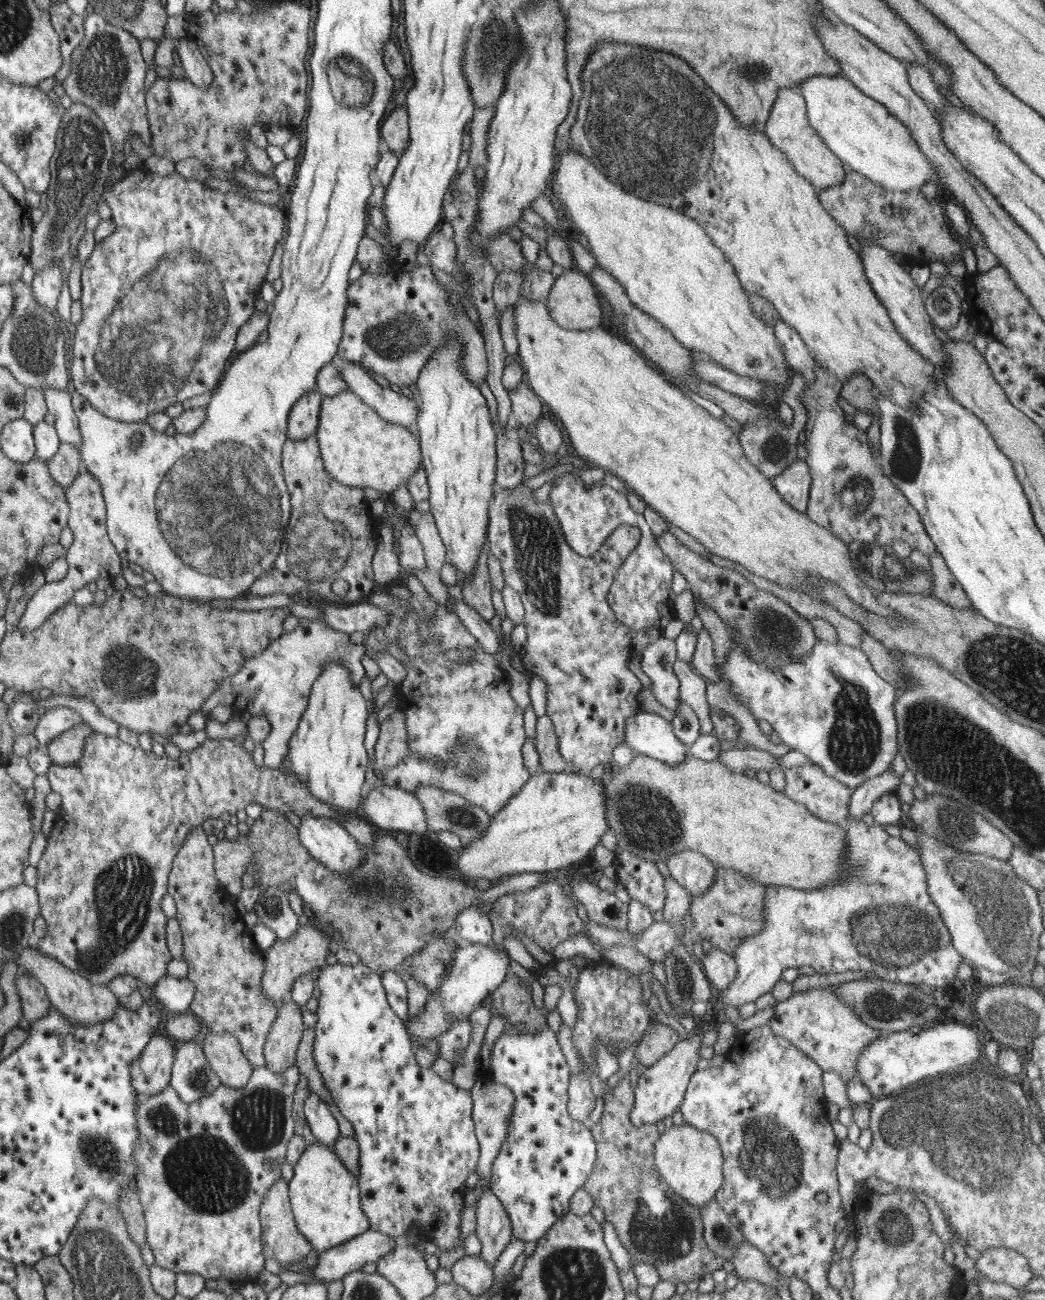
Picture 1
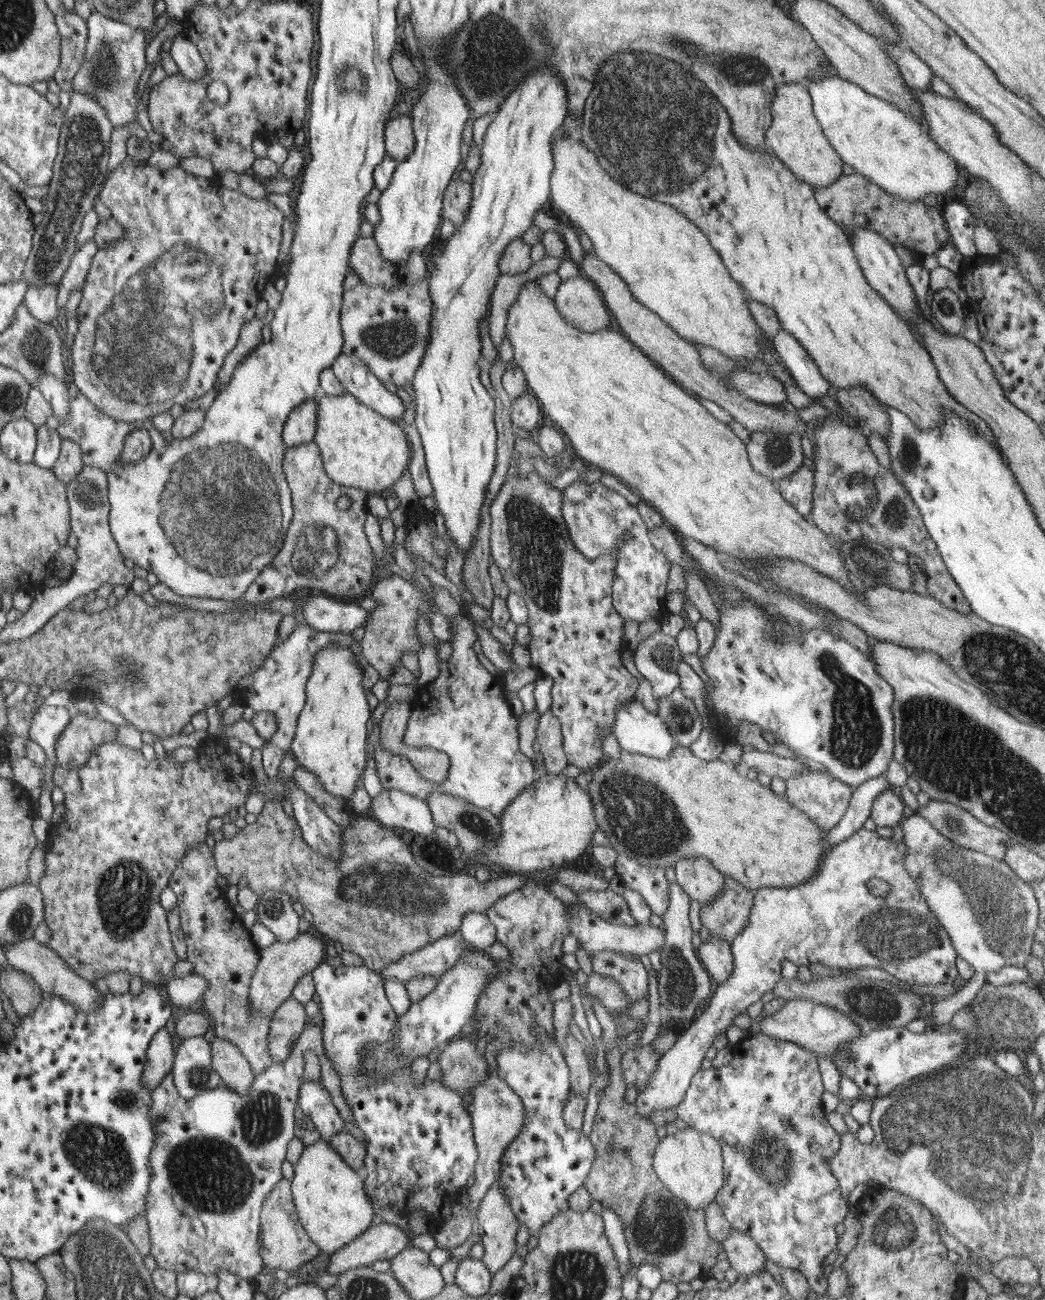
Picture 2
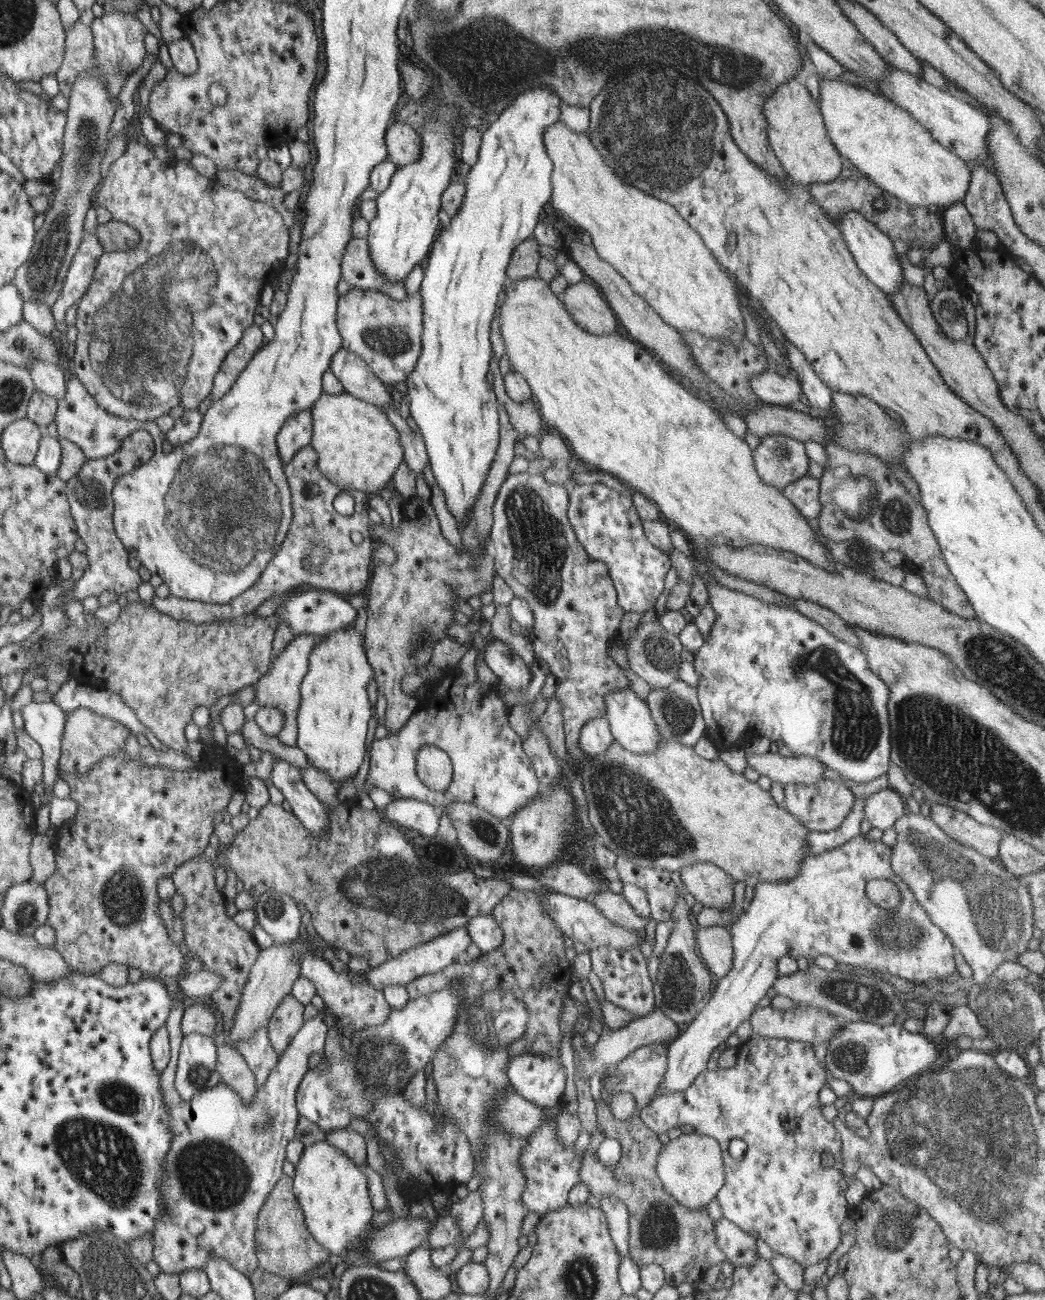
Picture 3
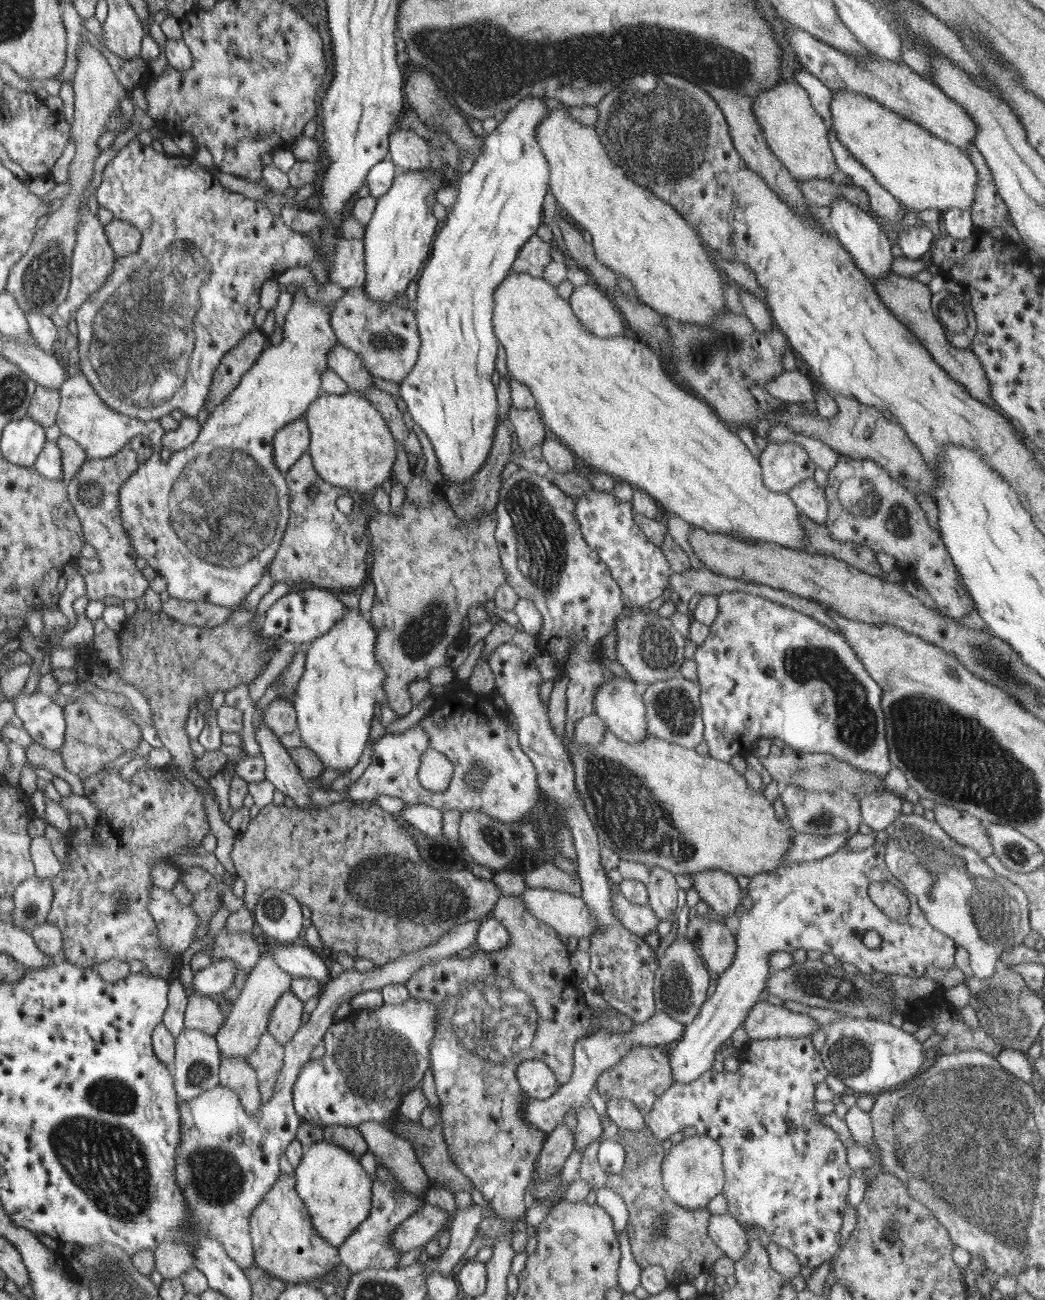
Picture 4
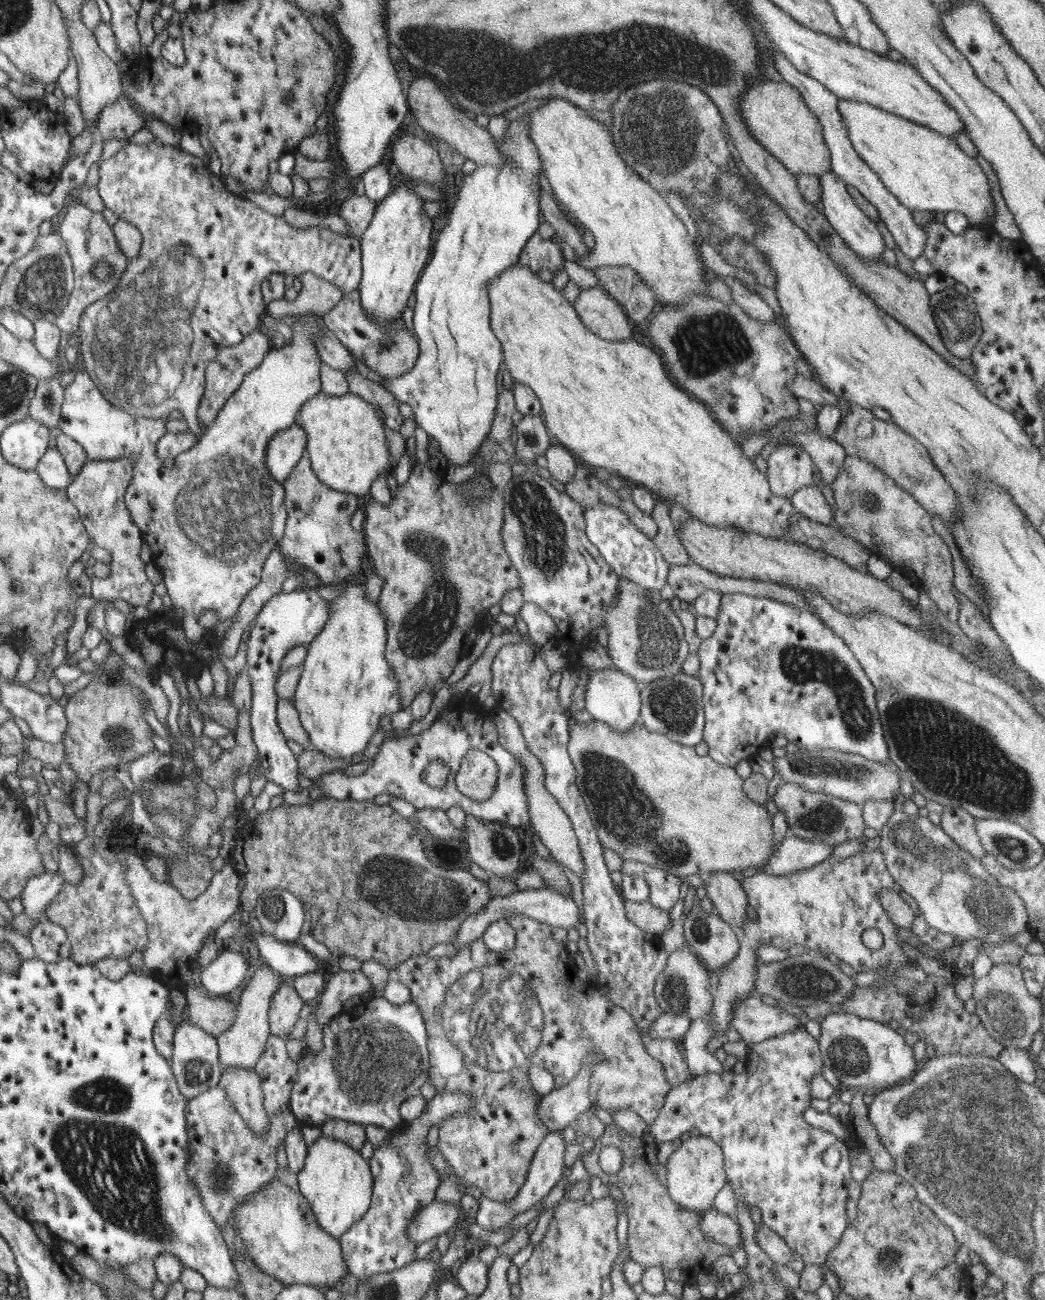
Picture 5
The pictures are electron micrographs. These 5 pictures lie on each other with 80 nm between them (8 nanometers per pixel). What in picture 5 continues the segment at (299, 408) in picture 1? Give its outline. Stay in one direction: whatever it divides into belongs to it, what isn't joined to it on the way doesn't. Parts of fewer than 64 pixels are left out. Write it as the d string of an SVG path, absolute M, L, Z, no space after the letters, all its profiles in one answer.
M299 424L280 431L267 446L267 470L282 483L287 480L295 466L306 454L307 432Z

